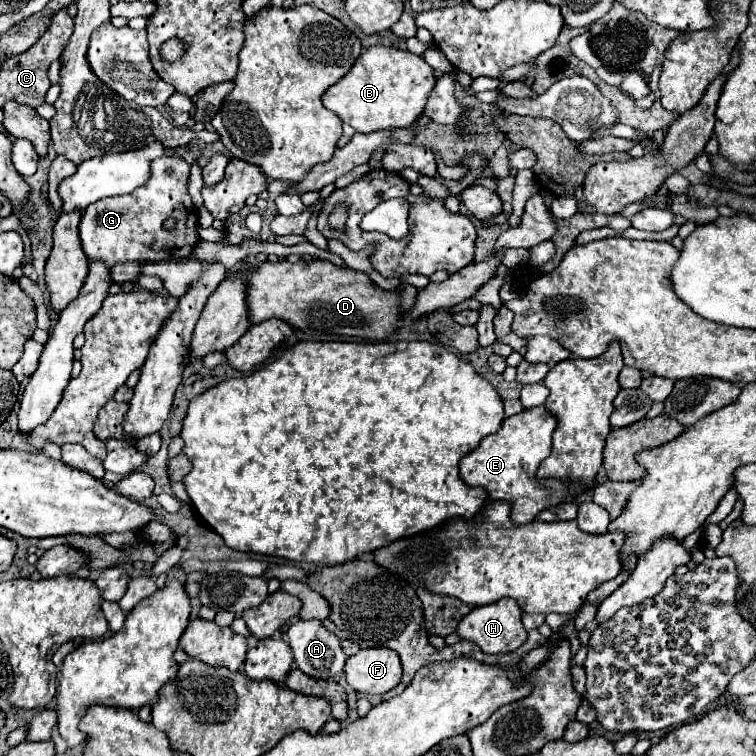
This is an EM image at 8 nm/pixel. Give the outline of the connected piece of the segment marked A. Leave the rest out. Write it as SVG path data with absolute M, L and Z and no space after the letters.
M299 620L297 624L291 624L287 630L287 640L295 656L295 666L315 680L333 680L339 678L345 666L347 656L341 650L341 640L333 636L319 620Z

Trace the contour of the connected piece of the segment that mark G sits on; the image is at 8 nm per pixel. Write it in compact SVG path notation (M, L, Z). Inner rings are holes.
M163 156L151 164L151 178L135 188L127 196L103 198L89 204L83 212L79 232L83 250L91 260L105 260L109 268L117 262L161 262L161 260L183 260L191 256L197 244L197 214L187 192L189 164L177 156ZM167 218L175 218L177 224L171 230L163 228Z

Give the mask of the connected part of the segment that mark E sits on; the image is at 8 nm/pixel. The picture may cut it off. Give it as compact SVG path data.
M545 406L523 410L507 418L499 432L481 440L477 450L469 452L459 468L461 478L469 486L483 486L491 500L507 500L513 506L511 520L515 524L527 524L537 518L539 512L559 506L563 502L577 502L581 490L575 484L563 484L555 478L537 478L537 468L541 460L551 454L551 436L557 426L557 418Z

